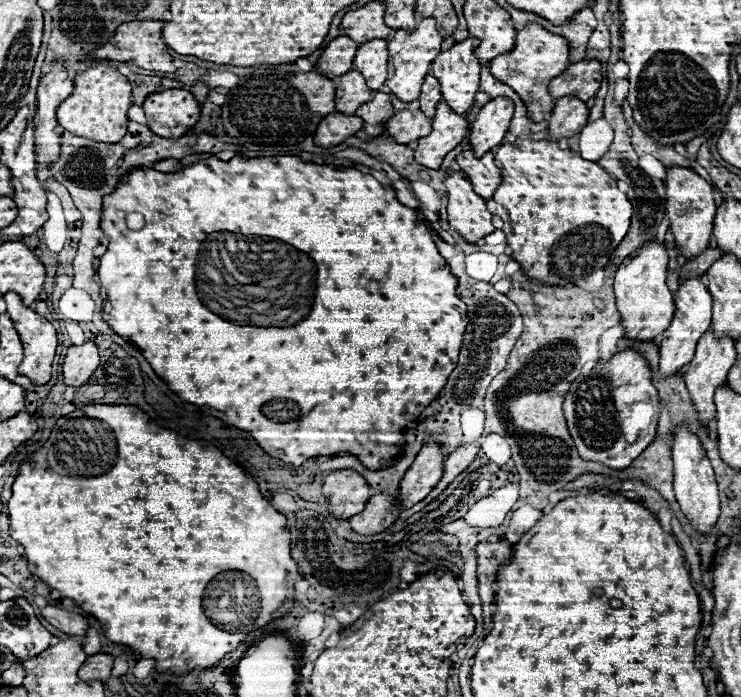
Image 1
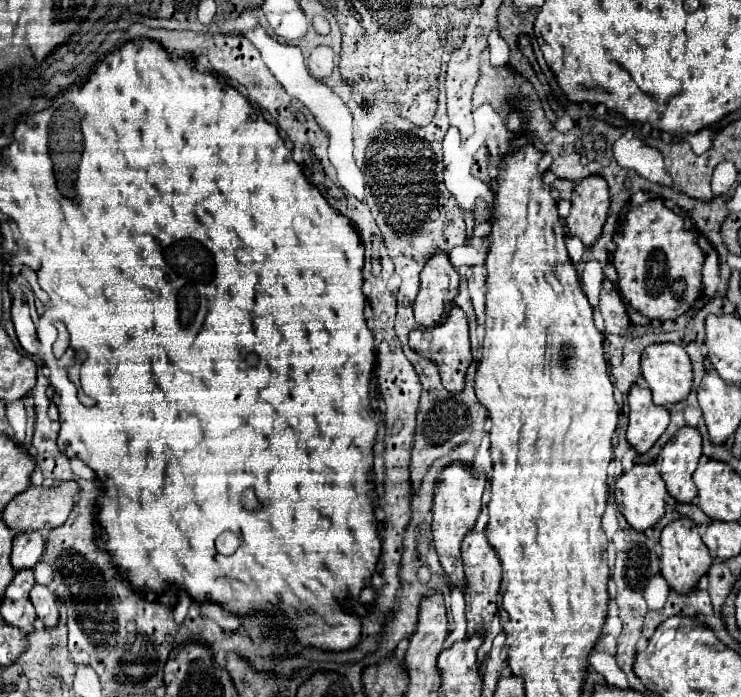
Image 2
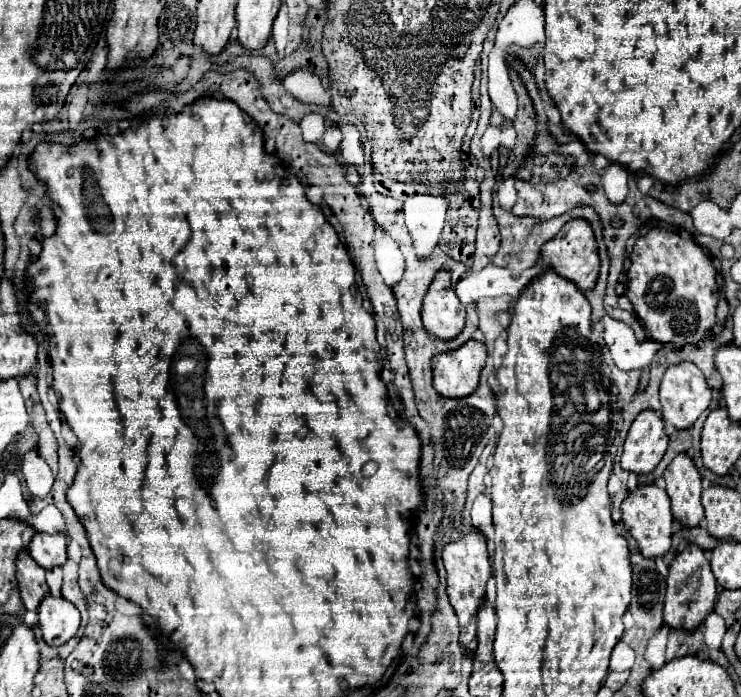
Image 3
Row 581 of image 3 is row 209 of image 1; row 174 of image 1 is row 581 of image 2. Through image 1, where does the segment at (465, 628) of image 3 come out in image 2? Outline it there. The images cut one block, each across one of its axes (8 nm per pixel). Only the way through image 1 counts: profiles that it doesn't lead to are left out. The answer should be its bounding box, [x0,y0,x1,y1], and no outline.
[432,464,486,588]

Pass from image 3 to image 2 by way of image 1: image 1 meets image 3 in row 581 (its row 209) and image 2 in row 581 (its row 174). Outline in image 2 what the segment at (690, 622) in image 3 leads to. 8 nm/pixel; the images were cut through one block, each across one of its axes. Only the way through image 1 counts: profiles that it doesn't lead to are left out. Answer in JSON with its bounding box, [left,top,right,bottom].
[660,518,714,594]

